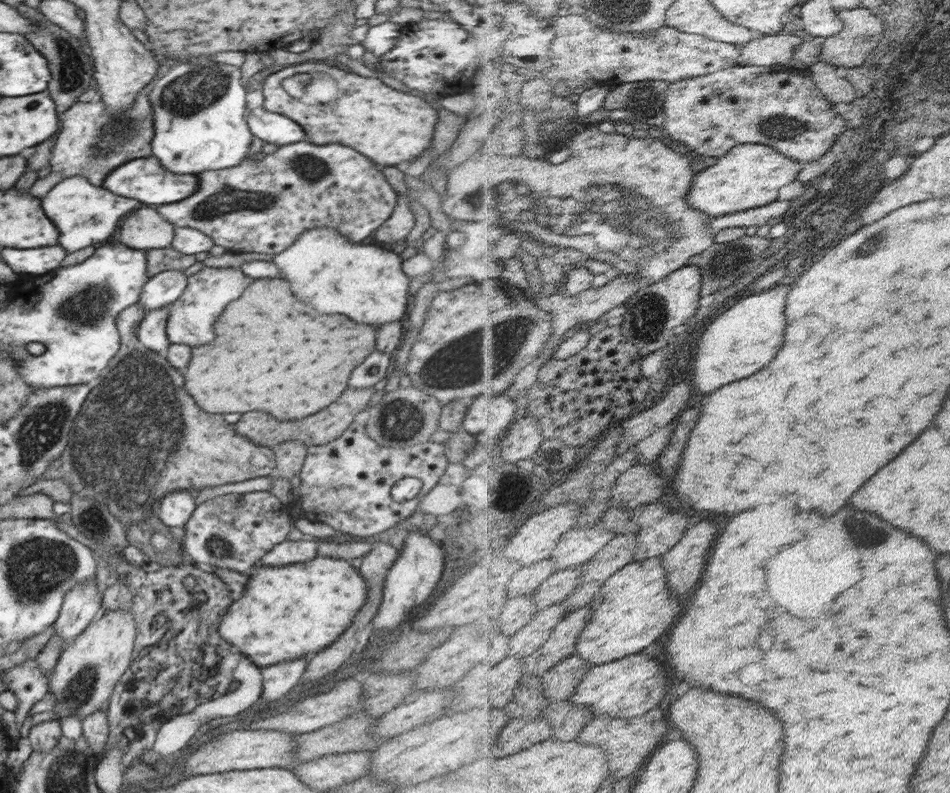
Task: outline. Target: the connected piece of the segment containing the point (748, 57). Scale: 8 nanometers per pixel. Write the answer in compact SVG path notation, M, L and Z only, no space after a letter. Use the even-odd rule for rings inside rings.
M790 34L765 35L762 39L752 39L743 46L740 65L774 66L788 65L794 58L796 46L802 46L804 38Z

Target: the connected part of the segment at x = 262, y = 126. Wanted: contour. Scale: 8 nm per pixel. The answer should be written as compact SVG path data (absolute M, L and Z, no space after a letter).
M263 107L249 109L245 119L250 133L265 143L282 146L306 140L304 130L296 122L292 122L291 118L268 112Z

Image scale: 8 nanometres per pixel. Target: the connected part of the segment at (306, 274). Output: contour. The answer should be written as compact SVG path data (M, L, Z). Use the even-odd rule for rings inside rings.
M320 227L302 232L292 246L275 254L272 262L280 269L282 278L290 282L296 298L304 304L312 304L322 314L346 314L348 318L370 326L404 319L411 278L402 271L403 259L393 250L384 250L372 244L356 244L333 228Z

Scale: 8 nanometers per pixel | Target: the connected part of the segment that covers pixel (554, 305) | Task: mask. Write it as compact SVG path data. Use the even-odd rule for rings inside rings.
M613 274L611 281L600 288L590 287L588 290L574 296L568 295L566 291L561 291L557 294L542 297L538 305L555 316L554 335L552 335L549 344L545 347L546 352L558 352L564 334L572 330L576 324L604 319L610 310L614 310L620 304L626 304L640 289L640 277Z

